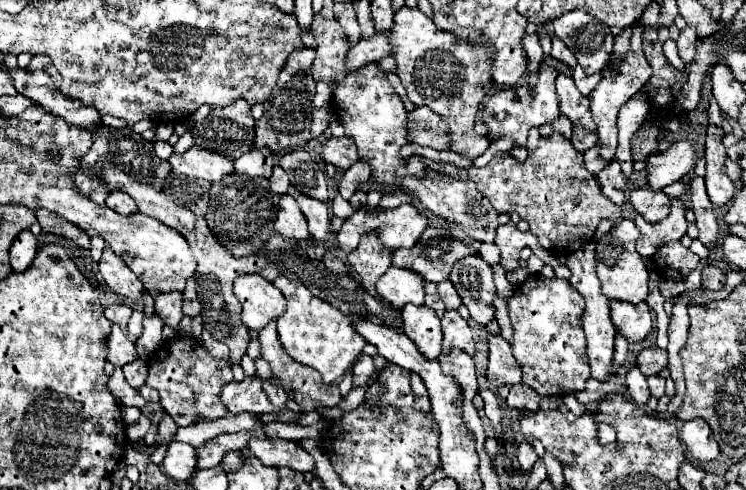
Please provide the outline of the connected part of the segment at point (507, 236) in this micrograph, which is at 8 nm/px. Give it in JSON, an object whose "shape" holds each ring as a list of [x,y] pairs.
{"shape":[[[506,223],[506,225],[500,225],[496,229],[496,241],[494,241],[500,251],[502,251],[502,257],[500,257],[500,265],[504,267],[504,271],[514,271],[518,267],[518,261],[520,261],[520,251],[524,247],[540,247],[538,239],[530,233],[530,231],[518,231],[514,223]]]}

